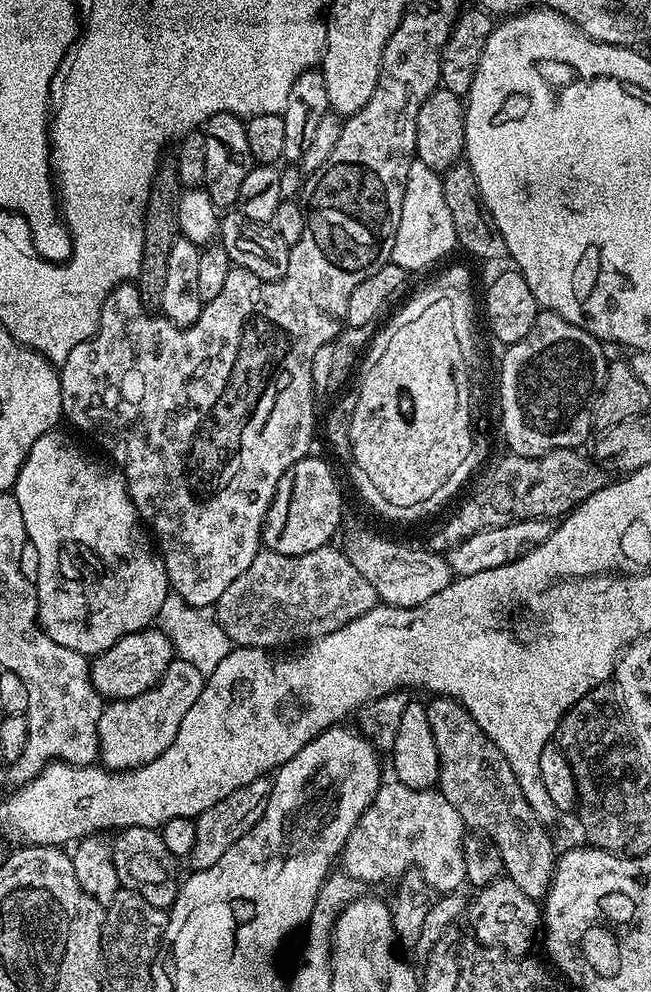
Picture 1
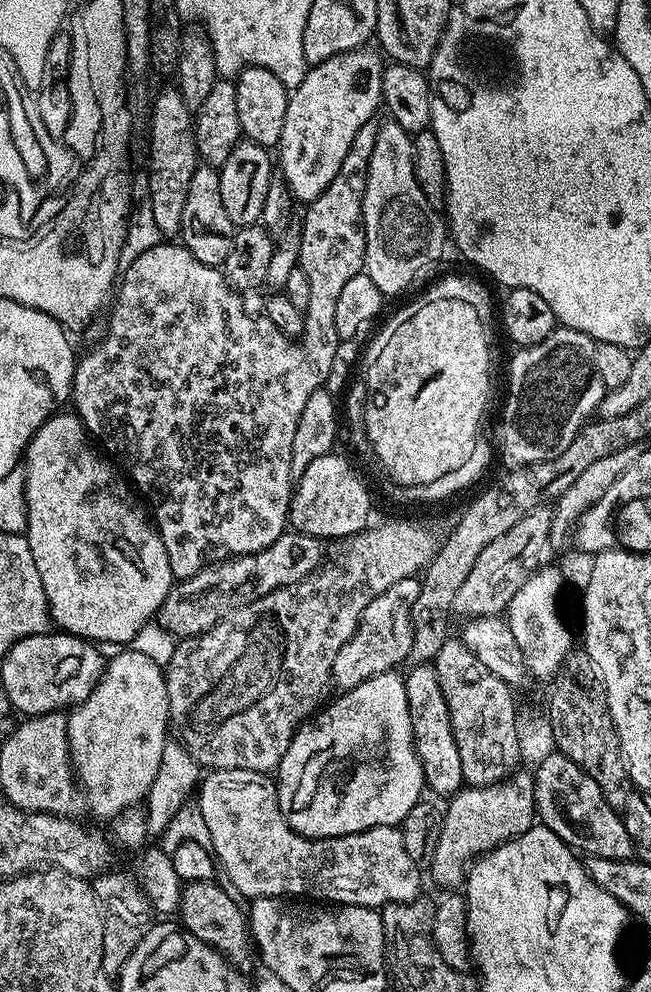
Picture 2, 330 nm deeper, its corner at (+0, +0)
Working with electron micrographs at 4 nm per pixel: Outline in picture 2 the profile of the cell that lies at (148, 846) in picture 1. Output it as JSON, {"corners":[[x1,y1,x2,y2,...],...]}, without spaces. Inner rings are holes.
{"corners":[[211,880,202,882,187,881,184,893,180,899,179,923,194,938,206,942,217,952,221,952,228,963,241,969,247,969,248,959,254,956,254,941,250,935,250,920,240,909,241,905,234,898,230,898,227,890,219,883]]}

